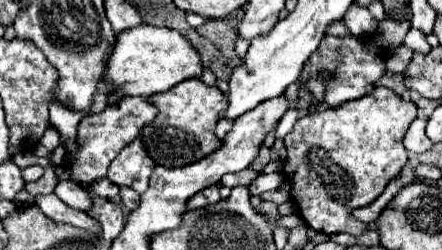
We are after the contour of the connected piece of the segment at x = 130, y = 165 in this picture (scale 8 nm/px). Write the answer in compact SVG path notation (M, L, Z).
M140 137L132 141L126 149L118 153L108 169L108 179L118 187L130 187L136 193L144 193L148 189L148 179L152 173L152 159L144 151Z

